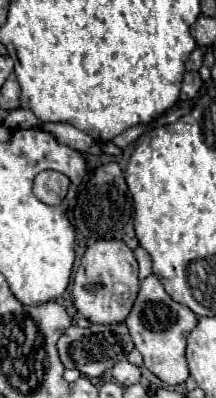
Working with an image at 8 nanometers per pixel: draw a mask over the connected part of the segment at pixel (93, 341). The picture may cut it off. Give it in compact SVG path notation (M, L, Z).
M93 324L91 328L69 326L57 342L59 358L65 368L77 368L87 378L99 378L105 370L111 370L117 362L127 360L127 354L133 350L133 340L127 326L121 324Z

